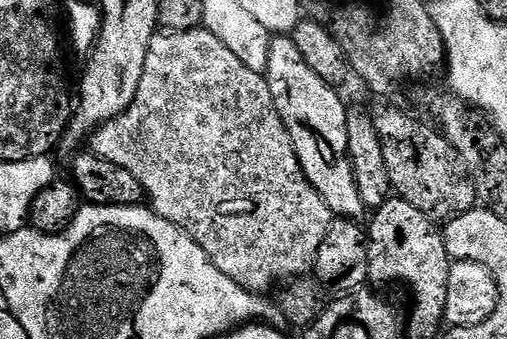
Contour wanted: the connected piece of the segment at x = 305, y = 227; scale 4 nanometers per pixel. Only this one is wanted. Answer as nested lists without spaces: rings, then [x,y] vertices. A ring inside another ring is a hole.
[[[198,28],[196,30],[178,30],[176,32],[161,32],[153,37],[147,48],[147,60],[143,64],[143,80],[139,80],[139,92],[135,92],[135,100],[119,116],[115,116],[107,124],[103,124],[91,138],[92,153],[103,160],[111,160],[119,168],[127,168],[139,184],[143,184],[147,195],[148,205],[154,214],[163,220],[175,224],[223,272],[223,276],[231,276],[235,284],[252,294],[268,295],[273,285],[284,284],[298,276],[305,276],[313,270],[313,265],[319,252],[319,244],[323,244],[323,236],[327,236],[327,228],[331,228],[335,215],[327,208],[323,196],[315,192],[315,188],[305,179],[305,173],[301,171],[299,156],[295,156],[295,148],[291,144],[291,136],[285,127],[285,121],[279,116],[275,108],[275,100],[271,100],[271,88],[262,75],[251,72],[219,36],[215,36],[210,30]]]

